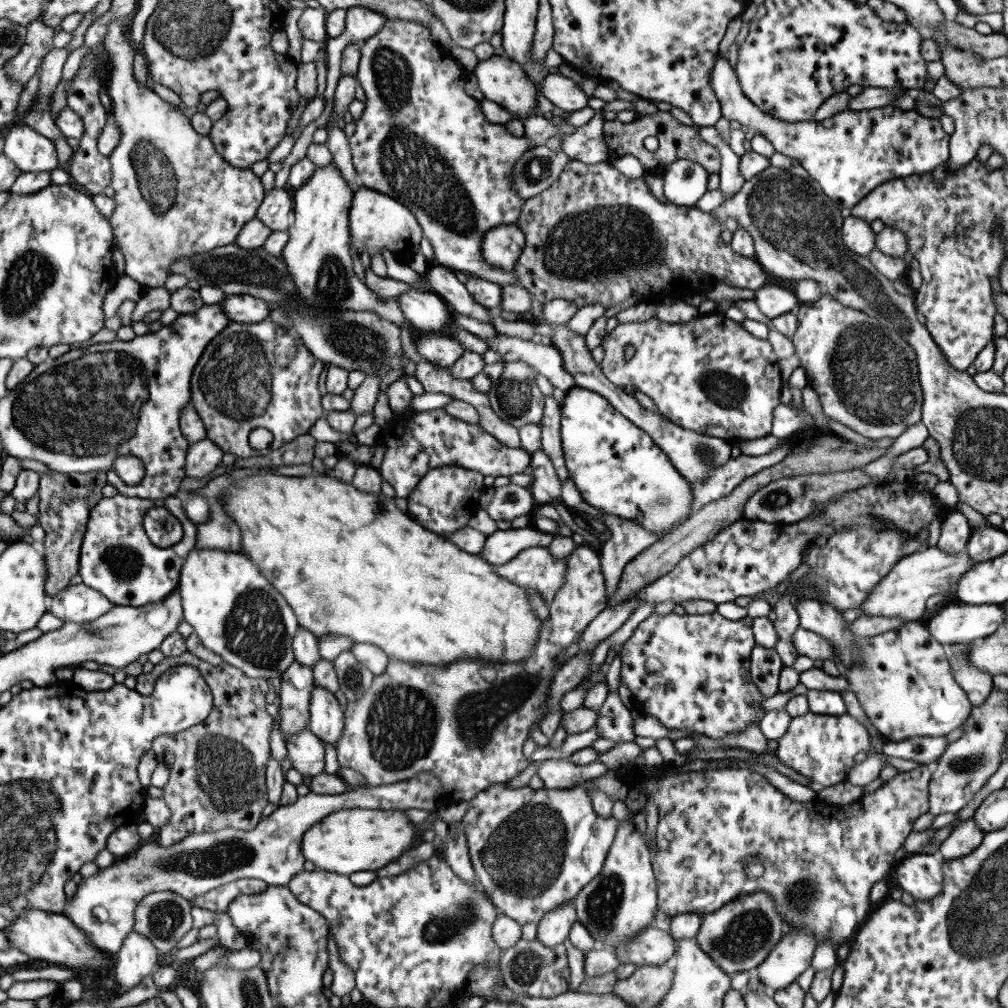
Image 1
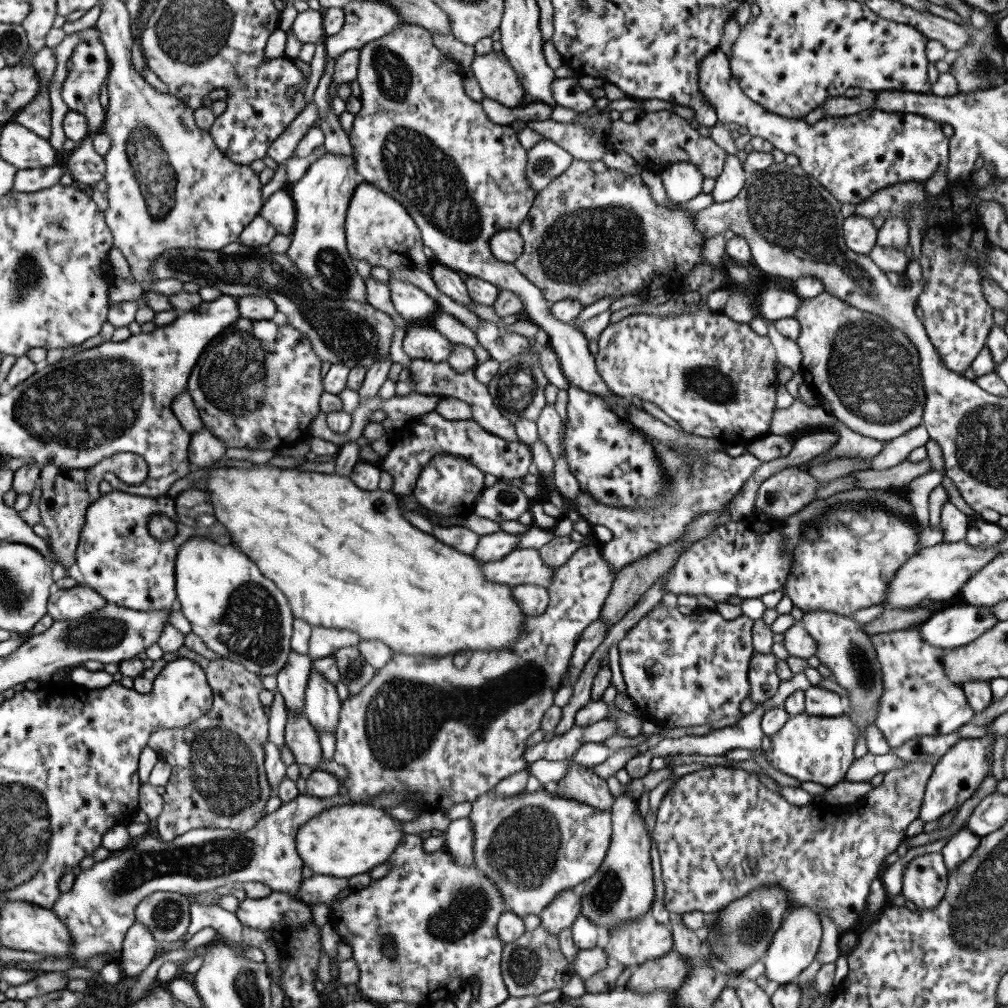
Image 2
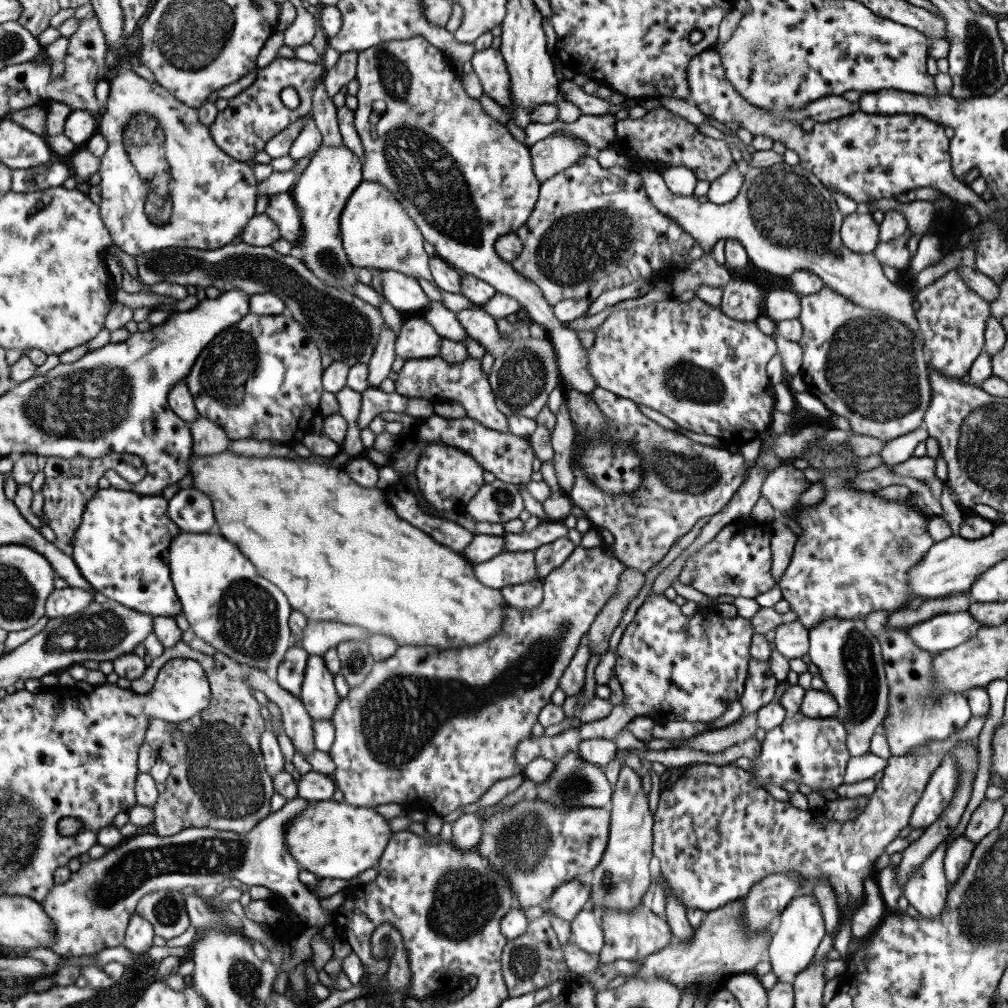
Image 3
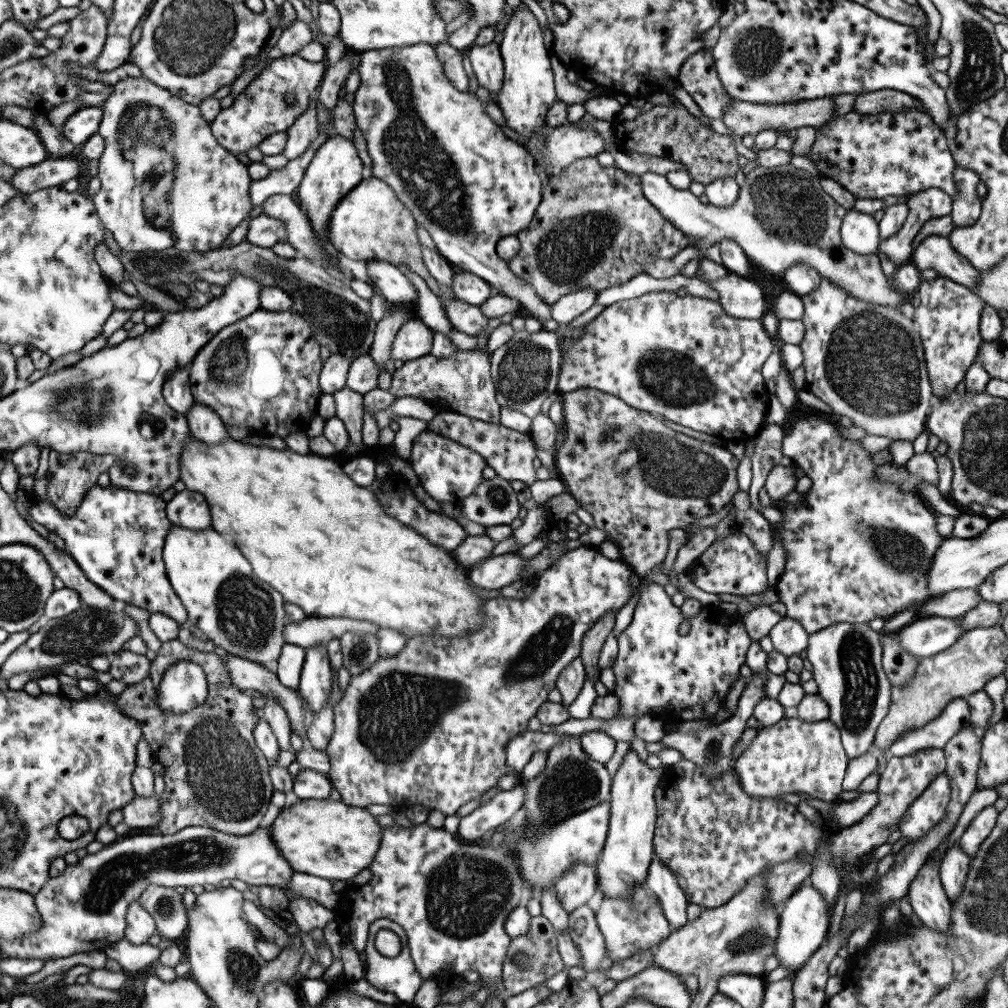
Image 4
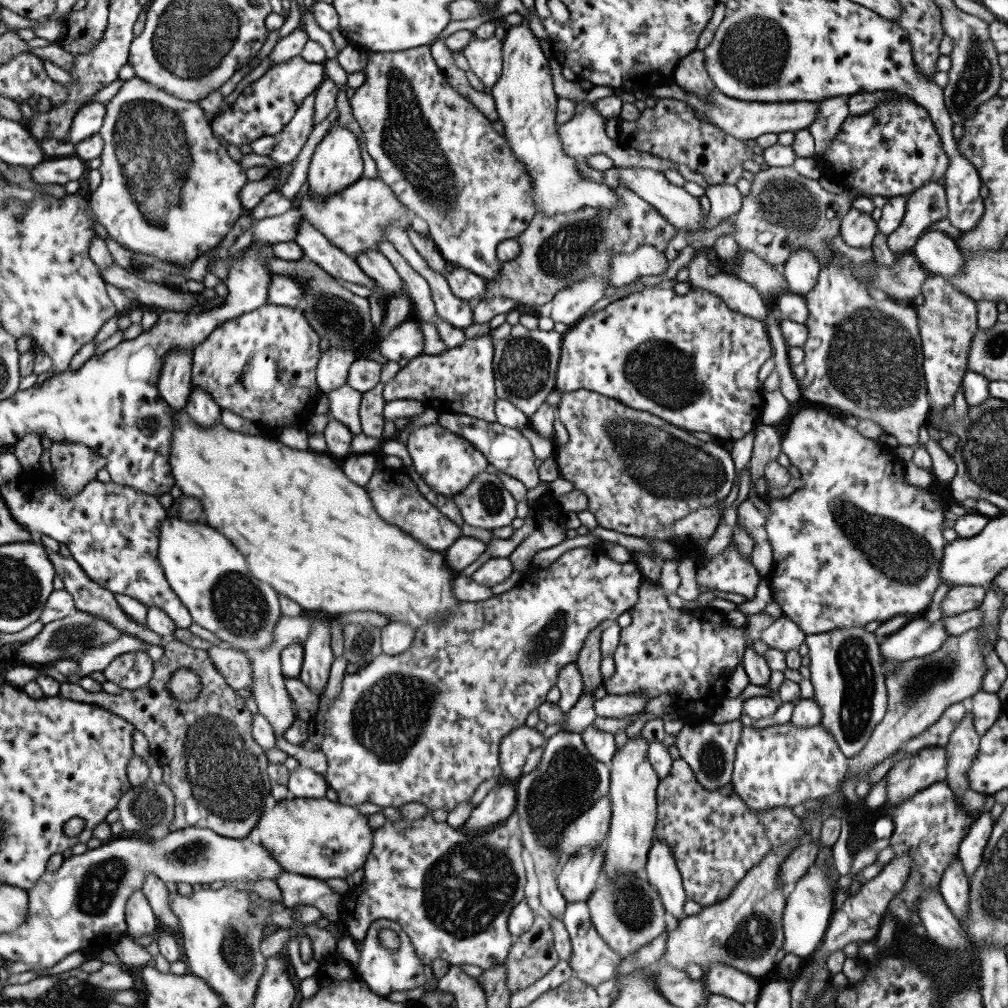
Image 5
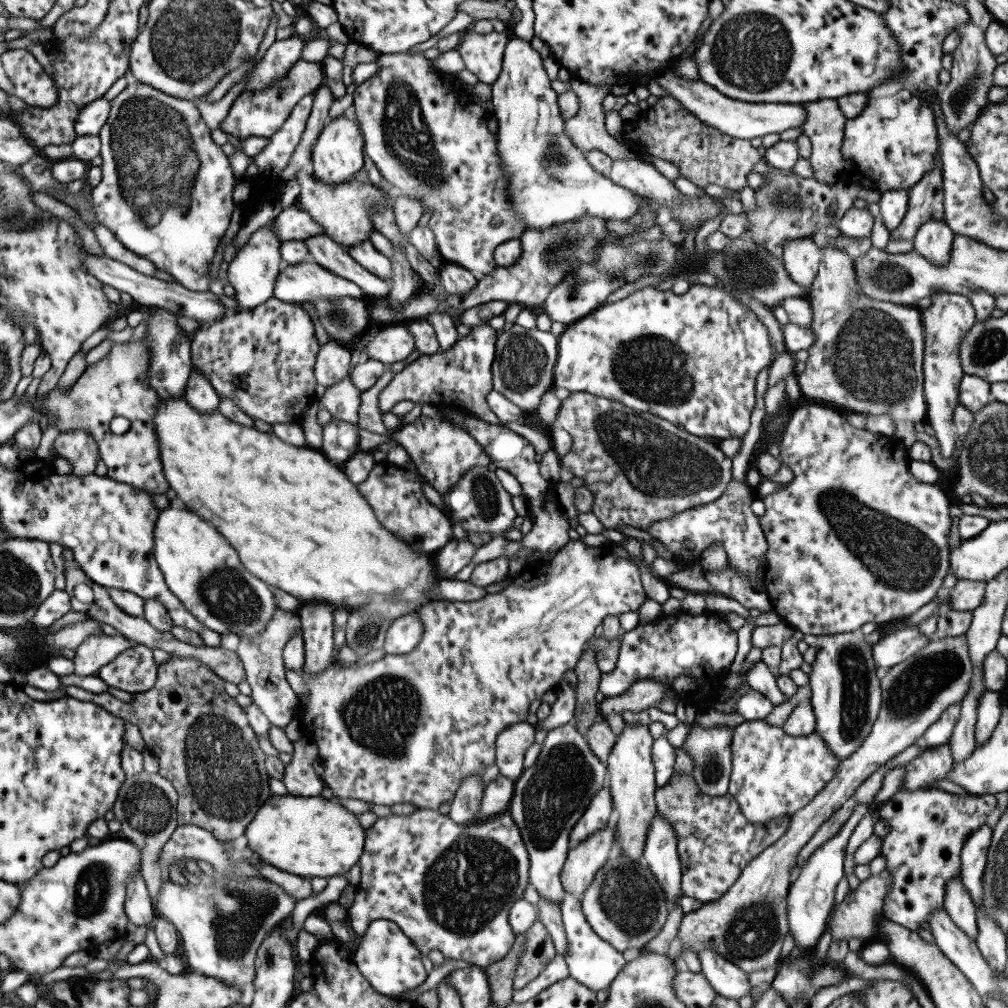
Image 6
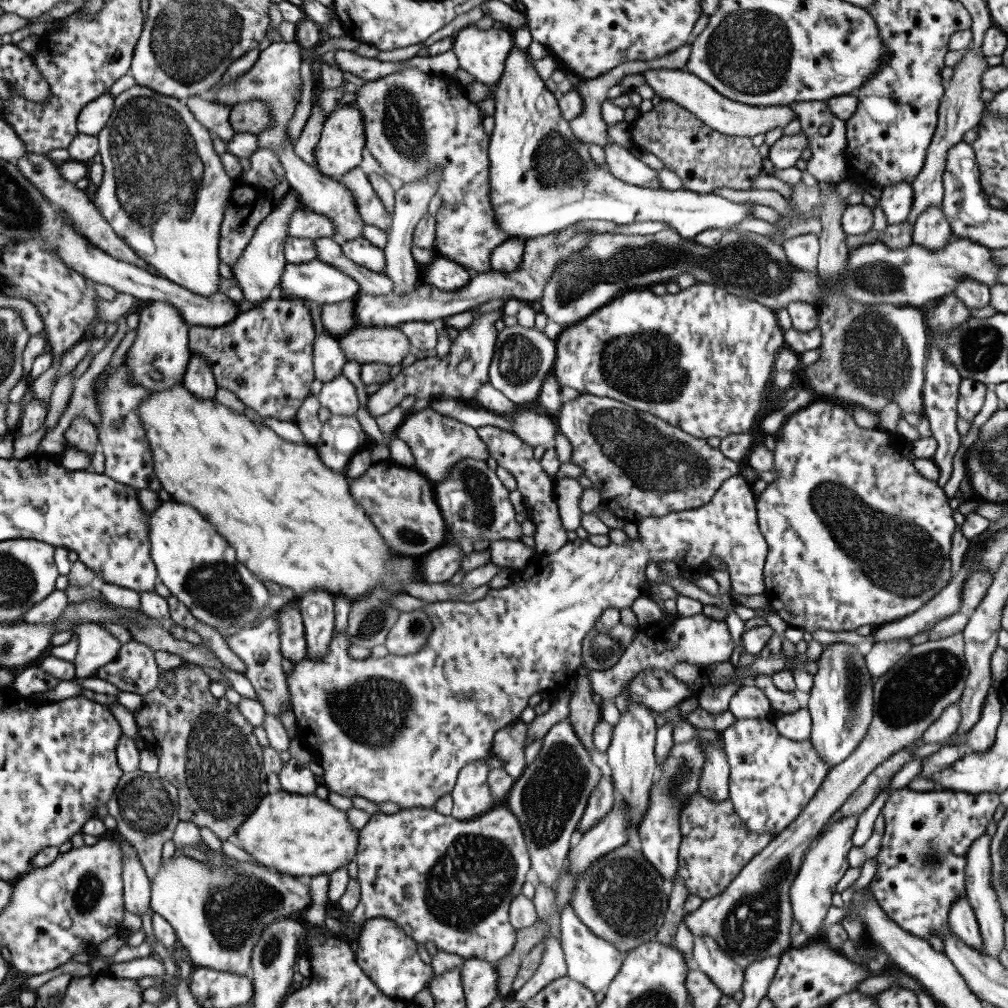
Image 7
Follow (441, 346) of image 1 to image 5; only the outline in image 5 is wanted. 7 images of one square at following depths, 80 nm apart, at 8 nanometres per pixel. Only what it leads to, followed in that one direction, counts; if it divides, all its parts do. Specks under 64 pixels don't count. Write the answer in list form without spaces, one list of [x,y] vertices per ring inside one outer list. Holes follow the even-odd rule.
[[[414,317],[403,321],[397,329],[391,330],[385,339],[376,341],[376,351],[373,347],[371,355],[385,362],[397,362],[401,358],[409,360],[421,355],[423,336],[421,336],[421,329],[417,328],[416,322]]]

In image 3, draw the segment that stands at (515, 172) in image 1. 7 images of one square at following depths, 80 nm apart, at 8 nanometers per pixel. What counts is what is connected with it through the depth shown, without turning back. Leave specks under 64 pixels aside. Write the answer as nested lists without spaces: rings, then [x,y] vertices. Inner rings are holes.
[[[553,133],[528,147],[533,174],[539,183],[571,166],[579,157],[593,155],[584,140]]]

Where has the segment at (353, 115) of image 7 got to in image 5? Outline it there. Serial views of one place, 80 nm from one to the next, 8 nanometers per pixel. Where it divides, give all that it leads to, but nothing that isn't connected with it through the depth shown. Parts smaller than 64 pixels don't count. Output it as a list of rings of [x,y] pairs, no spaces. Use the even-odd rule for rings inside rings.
[[[341,125],[331,126],[311,155],[305,179],[308,192],[318,198],[326,198],[353,184],[361,176],[362,158],[355,134]]]

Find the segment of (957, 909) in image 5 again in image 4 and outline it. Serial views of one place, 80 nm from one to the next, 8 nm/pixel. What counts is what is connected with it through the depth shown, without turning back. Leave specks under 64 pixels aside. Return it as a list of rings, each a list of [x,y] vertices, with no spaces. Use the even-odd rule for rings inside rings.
[[[955,843],[939,862],[939,882],[949,902],[954,901],[963,891],[963,884],[969,872],[970,859]]]

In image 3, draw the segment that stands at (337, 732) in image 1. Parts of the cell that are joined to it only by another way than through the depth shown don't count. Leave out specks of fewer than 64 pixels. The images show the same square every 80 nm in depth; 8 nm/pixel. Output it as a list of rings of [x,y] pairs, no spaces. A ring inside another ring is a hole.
[[[308,655],[298,697],[312,721],[332,718],[339,697],[322,656]]]

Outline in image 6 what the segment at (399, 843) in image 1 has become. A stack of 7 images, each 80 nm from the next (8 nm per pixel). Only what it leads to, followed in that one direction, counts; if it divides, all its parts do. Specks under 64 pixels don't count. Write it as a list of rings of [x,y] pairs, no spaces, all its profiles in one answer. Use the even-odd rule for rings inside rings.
[[[271,794],[265,804],[257,810],[257,816],[251,820],[251,824],[247,824],[243,834],[247,838],[247,848],[253,850],[263,860],[267,860],[277,870],[303,878],[319,877],[327,880],[332,876],[343,875],[353,864],[357,864],[365,843],[363,830],[364,828],[357,822],[357,817],[347,812],[347,809],[337,806],[333,800],[321,796],[303,798],[289,794],[282,796]]]

